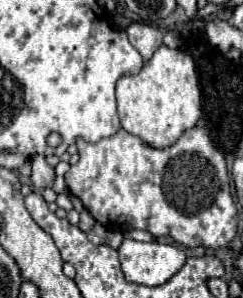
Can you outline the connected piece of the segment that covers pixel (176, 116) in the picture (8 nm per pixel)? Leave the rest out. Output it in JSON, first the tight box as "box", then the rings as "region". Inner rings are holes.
{"box":[117,45,203,149],"region":[[[161,45],[139,73],[123,75],[117,81],[117,111],[121,127],[141,137],[147,145],[159,149],[173,145],[203,116],[199,77],[191,55]]]}

